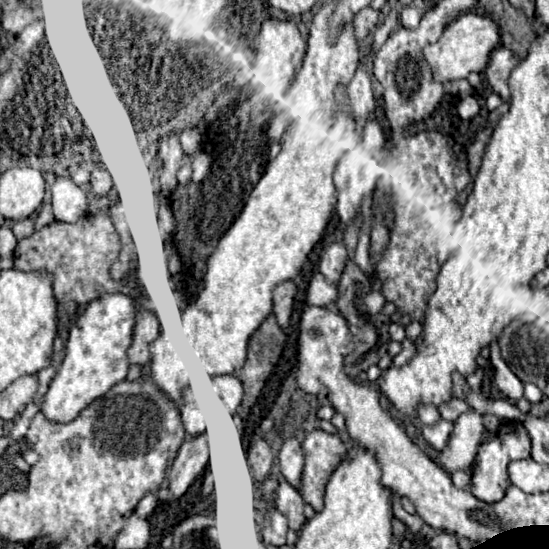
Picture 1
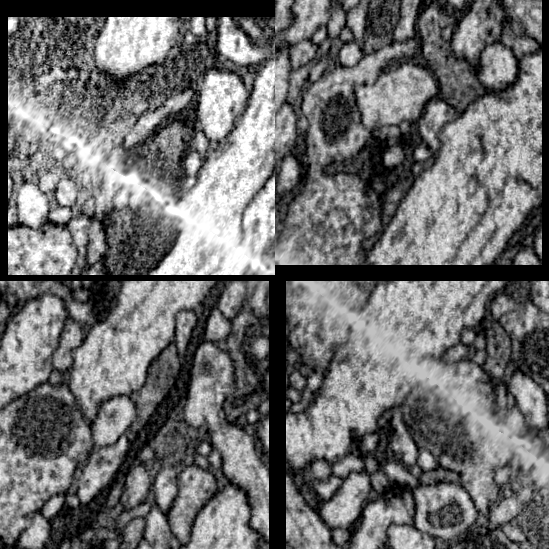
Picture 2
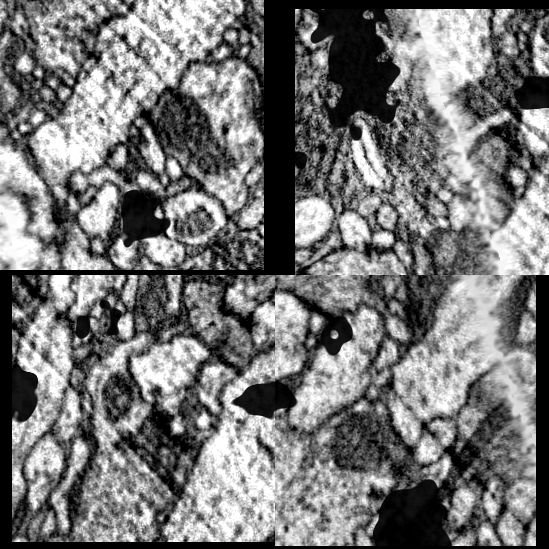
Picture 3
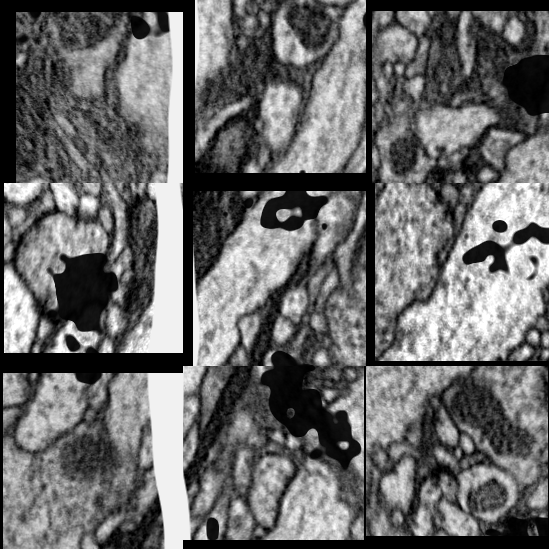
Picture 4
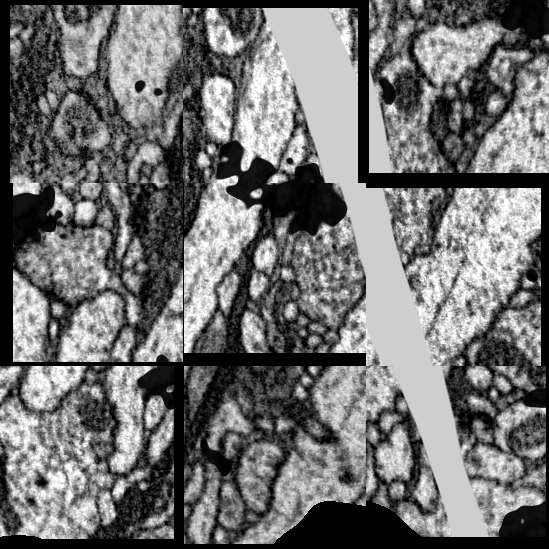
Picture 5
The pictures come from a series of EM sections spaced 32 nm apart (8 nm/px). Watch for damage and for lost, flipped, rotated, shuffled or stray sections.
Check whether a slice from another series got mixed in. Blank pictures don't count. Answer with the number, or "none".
none

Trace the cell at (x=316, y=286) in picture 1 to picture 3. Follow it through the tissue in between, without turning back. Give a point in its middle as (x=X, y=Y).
(x=528, y=332)

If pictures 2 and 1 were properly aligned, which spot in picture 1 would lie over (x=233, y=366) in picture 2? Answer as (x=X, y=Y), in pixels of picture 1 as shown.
(x=346, y=325)

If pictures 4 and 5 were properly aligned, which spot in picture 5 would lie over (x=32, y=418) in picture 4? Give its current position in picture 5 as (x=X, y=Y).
(x=33, y=375)

